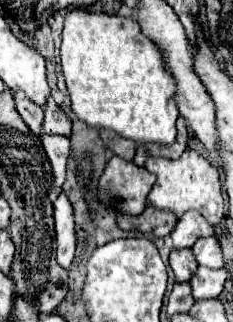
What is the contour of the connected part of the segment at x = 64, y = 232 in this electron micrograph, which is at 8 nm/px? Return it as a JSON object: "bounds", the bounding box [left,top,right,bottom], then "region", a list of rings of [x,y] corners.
{"bounds":[54,192,76,268],"region":[[[62,192],[54,202],[54,224],[56,224],[56,244],[58,244],[58,264],[70,268],[74,258],[76,246],[76,232],[74,232],[74,216],[72,206]]]}

